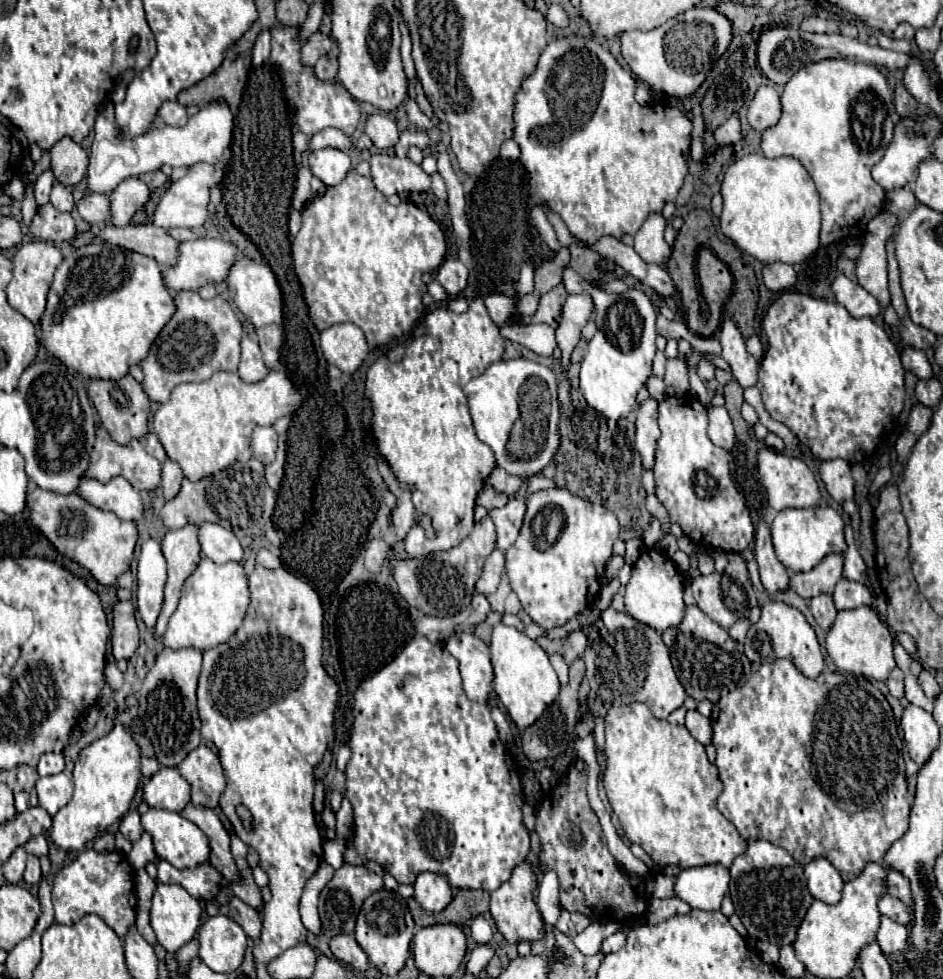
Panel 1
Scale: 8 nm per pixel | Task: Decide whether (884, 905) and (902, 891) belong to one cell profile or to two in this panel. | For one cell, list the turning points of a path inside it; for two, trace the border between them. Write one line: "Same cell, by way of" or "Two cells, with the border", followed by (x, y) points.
Two cells, with the border (886, 894), (891, 895), (891, 897), (900, 899), (909, 908), (909, 925)

